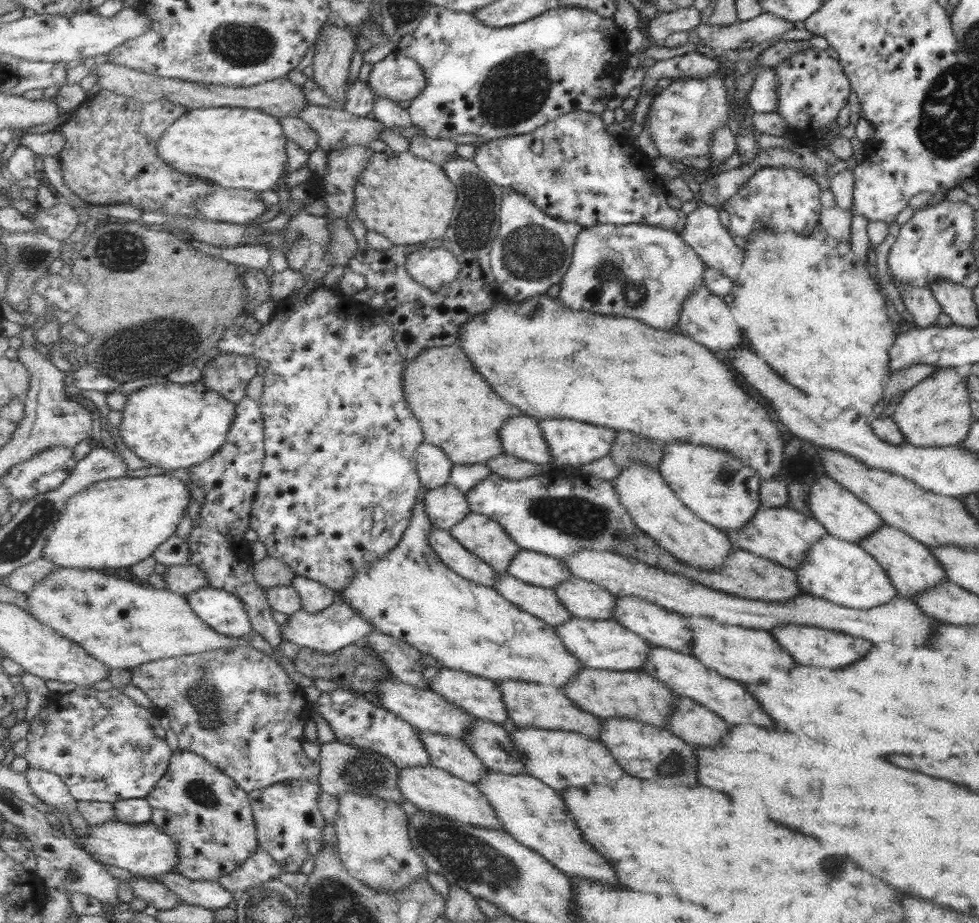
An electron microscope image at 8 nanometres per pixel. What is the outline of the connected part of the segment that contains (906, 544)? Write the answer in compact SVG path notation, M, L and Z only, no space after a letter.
M884 525L875 533L867 534L867 538L859 540L856 544L881 566L898 596L911 599L915 594L921 594L923 590L935 584L941 584L947 579L943 567L936 561L936 557L927 549L927 546L901 530Z

